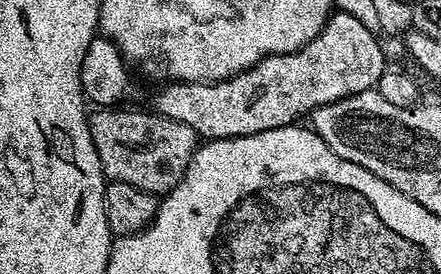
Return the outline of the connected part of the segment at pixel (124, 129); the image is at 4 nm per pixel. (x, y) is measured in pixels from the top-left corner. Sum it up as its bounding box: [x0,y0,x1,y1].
[89,109,199,197]

